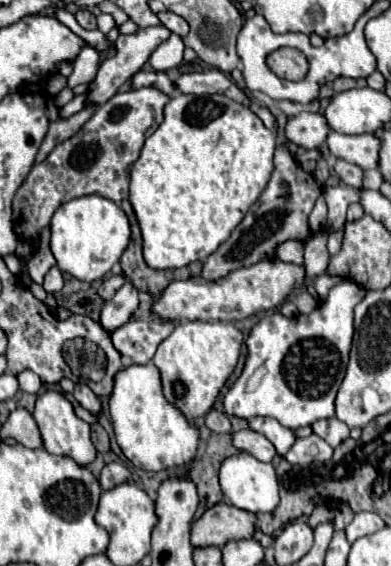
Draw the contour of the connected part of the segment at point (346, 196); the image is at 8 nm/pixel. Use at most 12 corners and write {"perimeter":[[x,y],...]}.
{"perimeter":[[351,186],[325,188],[327,232],[345,224],[347,206],[359,202],[360,190]]}

